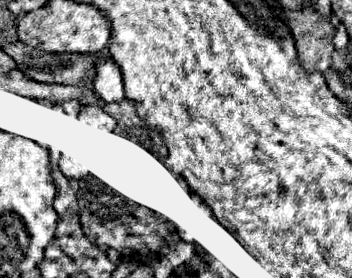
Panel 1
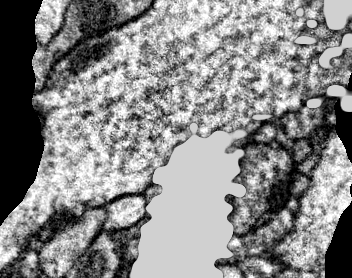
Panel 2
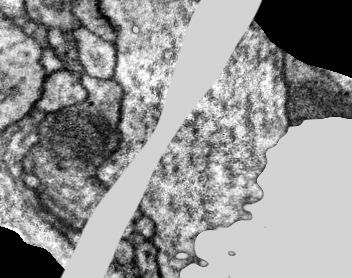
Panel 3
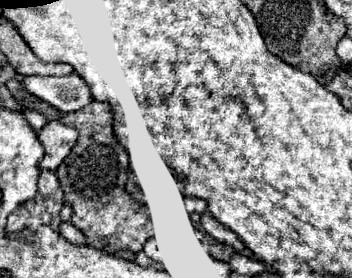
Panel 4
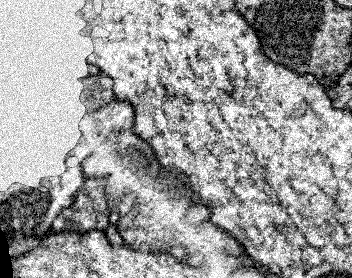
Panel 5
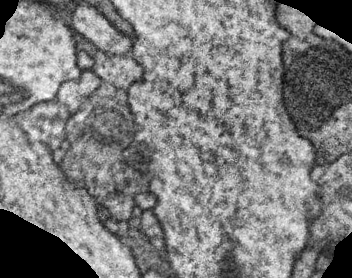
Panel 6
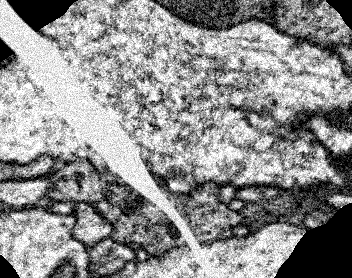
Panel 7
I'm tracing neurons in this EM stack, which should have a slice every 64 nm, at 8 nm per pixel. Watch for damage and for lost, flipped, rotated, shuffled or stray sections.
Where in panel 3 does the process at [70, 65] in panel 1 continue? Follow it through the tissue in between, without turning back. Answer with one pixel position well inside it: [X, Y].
[47, 5]

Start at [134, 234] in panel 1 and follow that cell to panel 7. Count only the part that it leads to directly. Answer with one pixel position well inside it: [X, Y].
[143, 216]

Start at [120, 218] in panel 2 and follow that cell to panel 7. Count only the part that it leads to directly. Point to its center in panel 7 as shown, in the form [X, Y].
[21, 195]

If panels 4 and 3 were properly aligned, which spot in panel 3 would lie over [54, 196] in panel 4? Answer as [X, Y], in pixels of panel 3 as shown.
[28, 136]

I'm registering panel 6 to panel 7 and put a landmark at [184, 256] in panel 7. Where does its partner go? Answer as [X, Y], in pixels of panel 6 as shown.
[75, 189]

